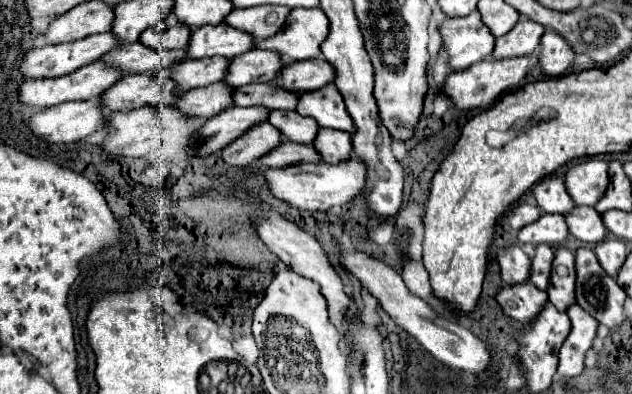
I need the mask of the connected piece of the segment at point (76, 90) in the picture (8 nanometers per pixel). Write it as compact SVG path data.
M93 62L89 66L83 66L71 74L59 76L59 78L43 78L43 80L23 80L19 86L19 102L25 106L35 106L35 108L49 108L61 102L71 102L71 100L91 100L91 98L99 98L111 84L115 84L115 80L123 78L125 74L101 64L101 62Z

